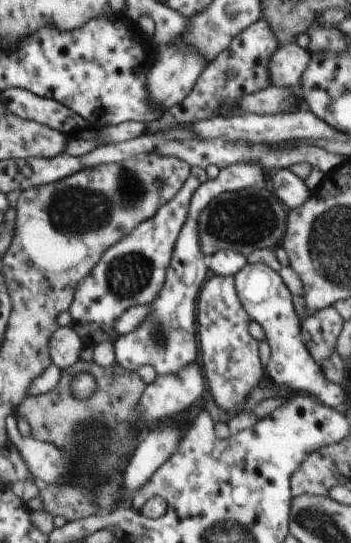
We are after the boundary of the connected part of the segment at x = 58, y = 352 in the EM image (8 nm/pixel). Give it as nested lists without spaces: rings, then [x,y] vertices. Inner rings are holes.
[[[59,327],[49,341],[49,350],[53,365],[57,365],[61,370],[74,365],[80,358],[79,352],[85,344],[77,331],[69,327]]]

